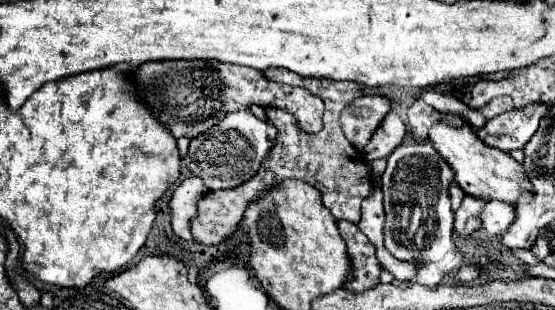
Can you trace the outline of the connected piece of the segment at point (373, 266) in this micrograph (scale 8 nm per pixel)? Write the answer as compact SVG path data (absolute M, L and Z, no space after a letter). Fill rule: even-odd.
M338 221L338 231L346 243L352 267L352 279L344 283L344 289L352 293L362 293L376 287L382 273L382 265L376 257L376 247L368 241L364 233L360 233L354 223Z

